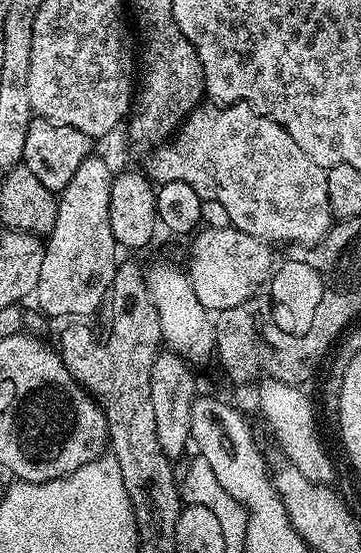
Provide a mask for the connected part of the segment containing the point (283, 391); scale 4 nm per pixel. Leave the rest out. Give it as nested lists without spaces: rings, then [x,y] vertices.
[[[267,379],[259,391],[259,411],[267,422],[273,438],[279,442],[283,455],[288,464],[296,467],[309,481],[330,484],[335,471],[331,468],[331,459],[323,448],[323,439],[319,436],[319,423],[315,420],[315,407],[309,396],[299,385],[282,383],[276,379]]]

